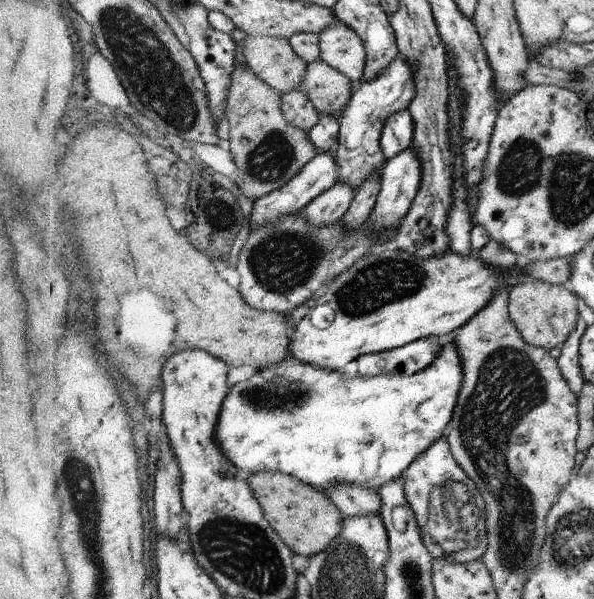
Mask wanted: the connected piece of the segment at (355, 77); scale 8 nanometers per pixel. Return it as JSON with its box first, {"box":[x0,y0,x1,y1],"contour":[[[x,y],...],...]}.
{"box":[318,18,367,83],"contour":[[[337,18],[336,24],[319,33],[318,37],[323,62],[340,70],[353,83],[362,79],[364,68],[367,67],[367,50],[354,30]]]}

